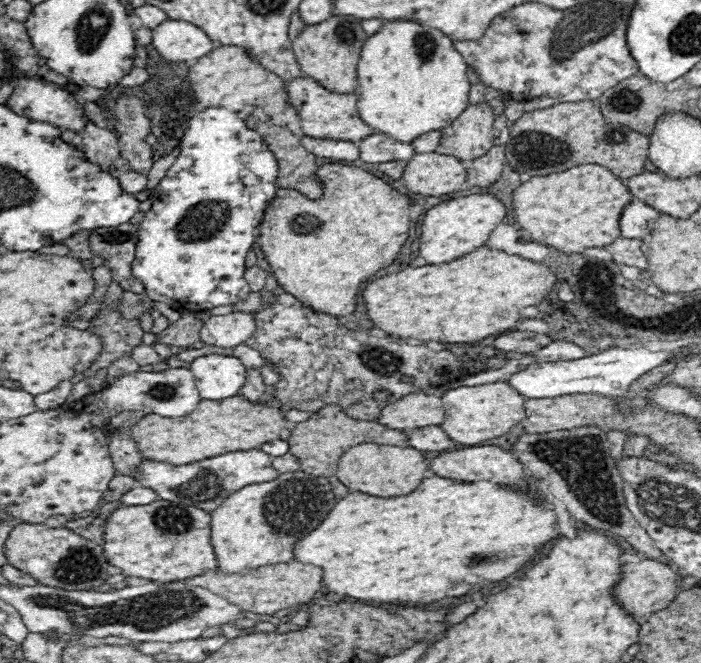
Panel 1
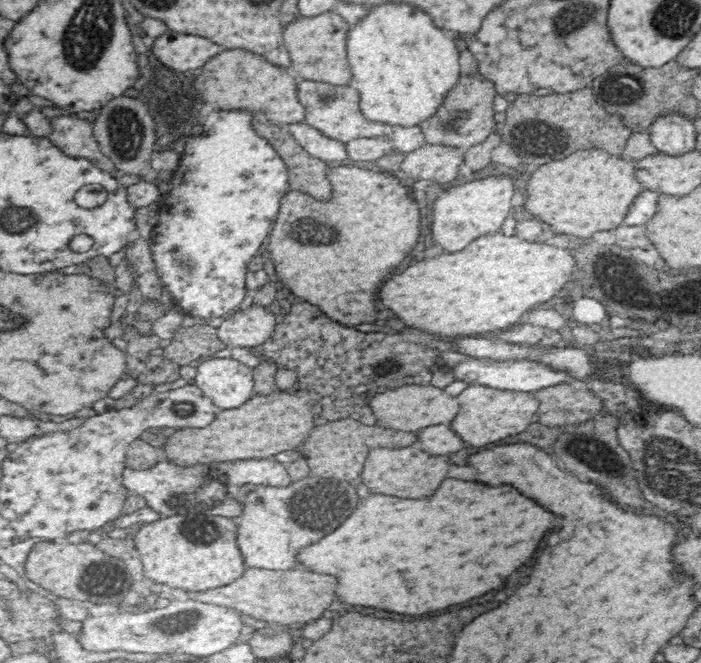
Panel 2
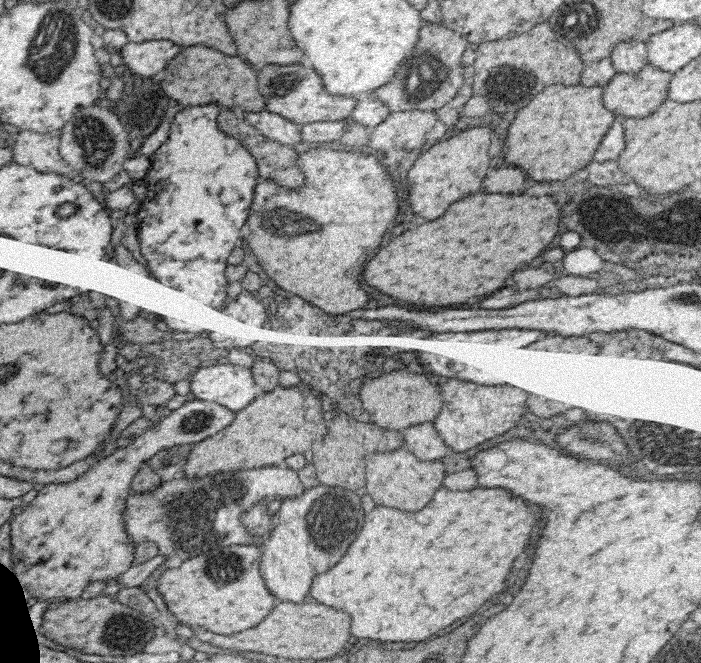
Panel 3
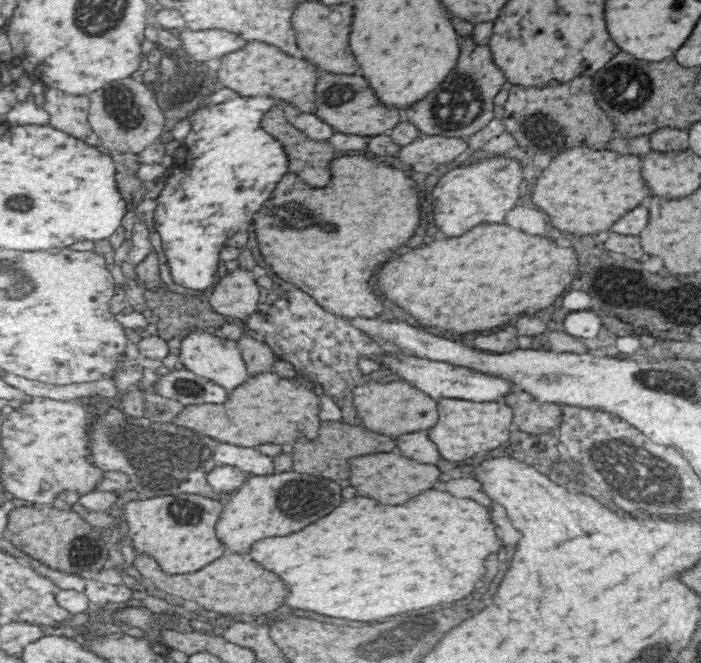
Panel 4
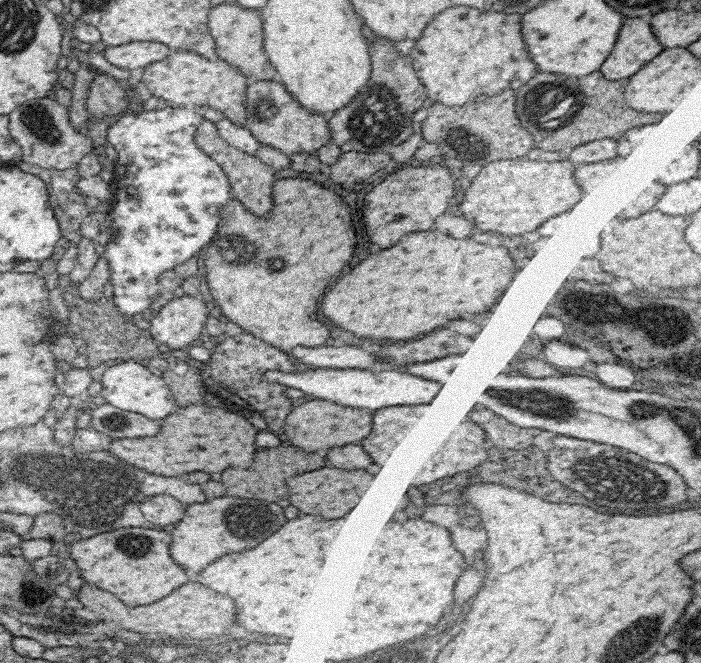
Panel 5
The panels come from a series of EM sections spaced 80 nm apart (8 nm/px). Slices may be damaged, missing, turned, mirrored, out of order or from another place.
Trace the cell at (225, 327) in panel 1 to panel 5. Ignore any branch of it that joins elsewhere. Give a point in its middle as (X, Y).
(177, 327)

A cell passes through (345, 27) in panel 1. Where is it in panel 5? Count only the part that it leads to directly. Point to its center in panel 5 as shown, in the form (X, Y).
(239, 34)

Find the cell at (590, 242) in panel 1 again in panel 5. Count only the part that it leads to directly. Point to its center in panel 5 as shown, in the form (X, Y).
(513, 197)

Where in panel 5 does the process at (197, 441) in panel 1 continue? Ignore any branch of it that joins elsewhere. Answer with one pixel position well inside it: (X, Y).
(203, 439)

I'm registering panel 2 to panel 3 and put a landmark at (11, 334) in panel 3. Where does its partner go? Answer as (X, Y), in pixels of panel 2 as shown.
(34, 286)

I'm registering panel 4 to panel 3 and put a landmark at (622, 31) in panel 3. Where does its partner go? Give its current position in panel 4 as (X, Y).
(669, 109)

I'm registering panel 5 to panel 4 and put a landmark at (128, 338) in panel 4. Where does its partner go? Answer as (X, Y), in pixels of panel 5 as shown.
(54, 369)

